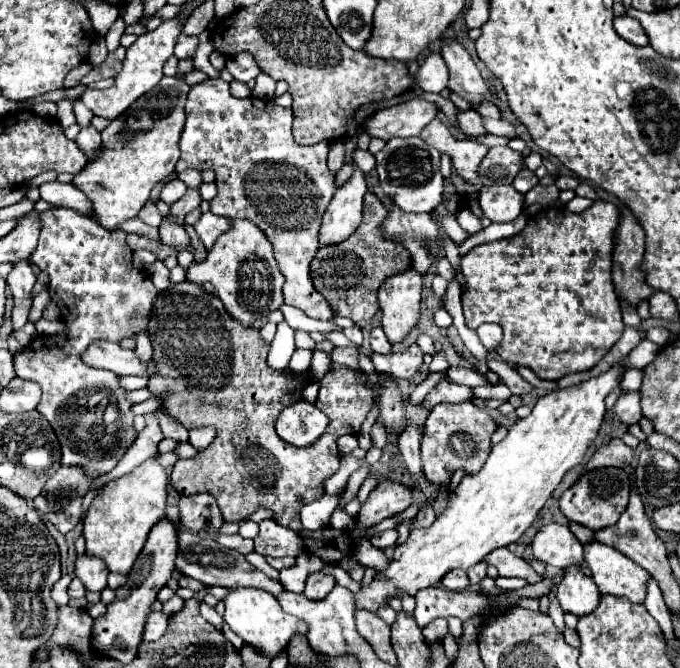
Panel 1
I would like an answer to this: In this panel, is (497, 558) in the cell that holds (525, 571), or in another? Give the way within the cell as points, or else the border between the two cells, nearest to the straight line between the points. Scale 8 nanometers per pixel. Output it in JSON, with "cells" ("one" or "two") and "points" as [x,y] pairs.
{"cells":"one","points":[[511,563]]}

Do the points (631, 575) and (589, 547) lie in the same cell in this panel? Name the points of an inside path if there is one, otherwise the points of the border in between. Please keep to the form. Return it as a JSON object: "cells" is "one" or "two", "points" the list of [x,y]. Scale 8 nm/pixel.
{"cells":"one","points":[[608,568]]}

